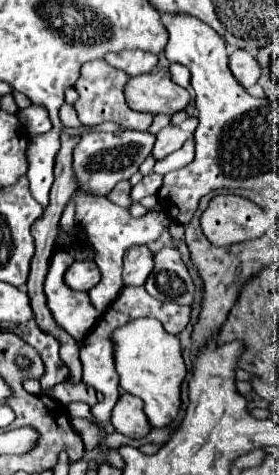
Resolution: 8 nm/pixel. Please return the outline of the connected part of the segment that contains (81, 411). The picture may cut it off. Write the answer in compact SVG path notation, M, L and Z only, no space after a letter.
M69 403L67 405L67 411L69 411L69 415L71 417L85 417L85 419L89 419L89 421L93 421L93 417L89 415L89 405L85 405L85 403Z

